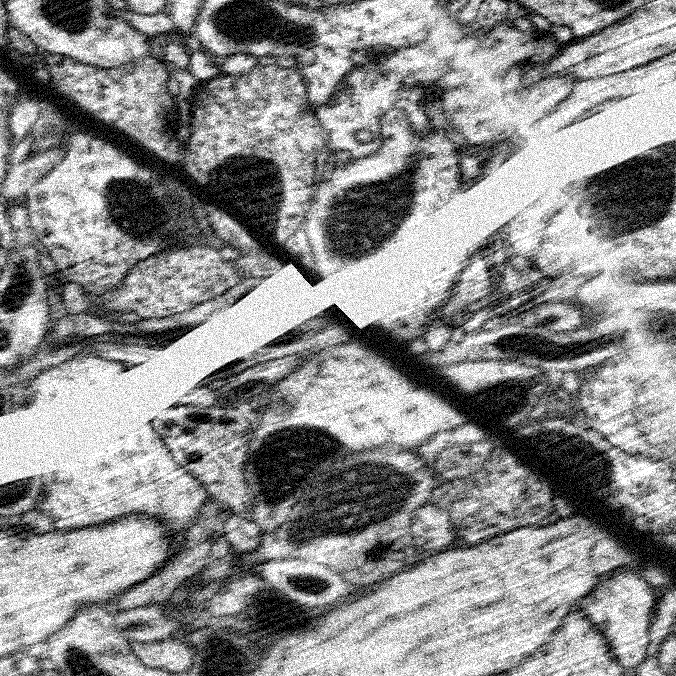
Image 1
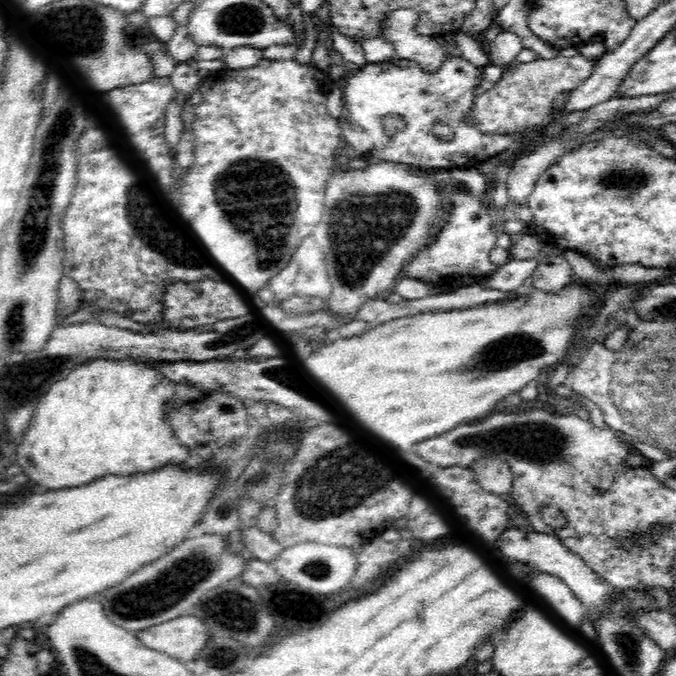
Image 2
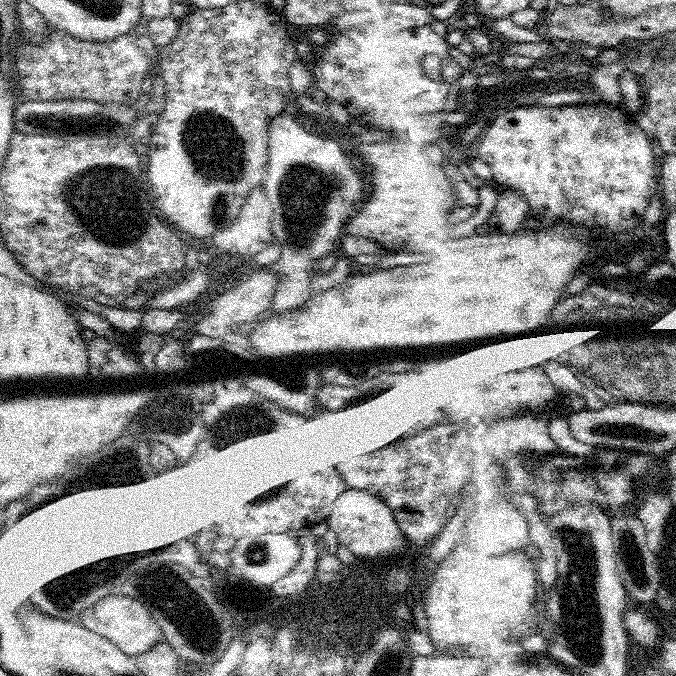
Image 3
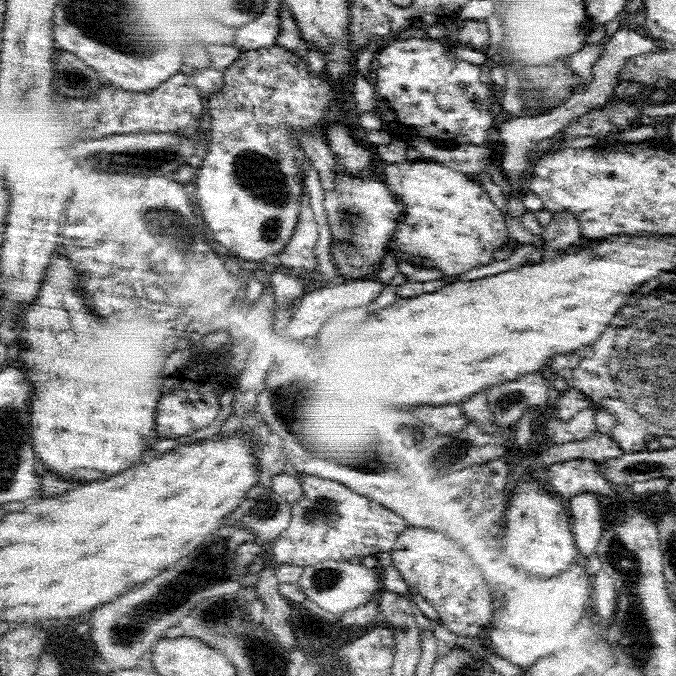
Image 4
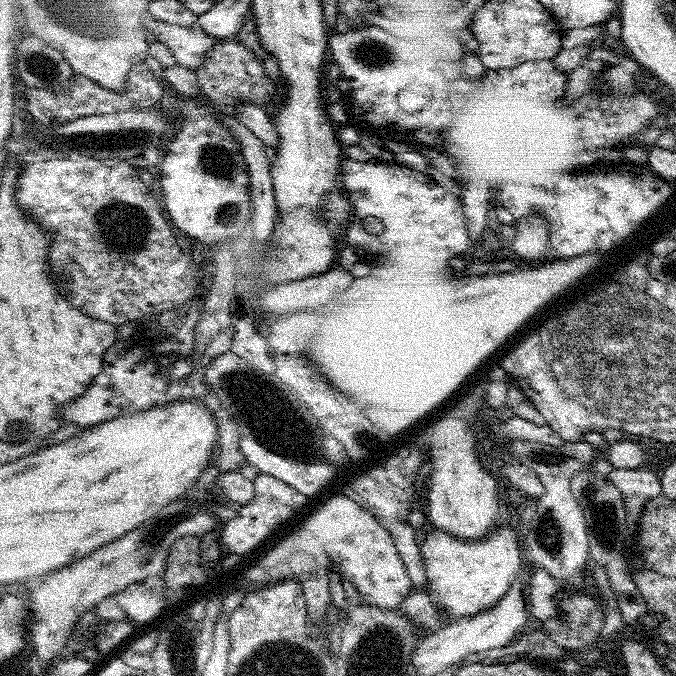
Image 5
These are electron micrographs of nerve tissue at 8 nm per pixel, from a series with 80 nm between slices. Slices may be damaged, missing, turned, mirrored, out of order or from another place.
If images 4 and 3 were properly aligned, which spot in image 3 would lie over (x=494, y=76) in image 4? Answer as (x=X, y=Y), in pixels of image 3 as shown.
(x=452, y=42)

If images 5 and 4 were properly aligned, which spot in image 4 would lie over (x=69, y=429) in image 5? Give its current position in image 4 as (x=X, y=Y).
(x=128, y=454)

